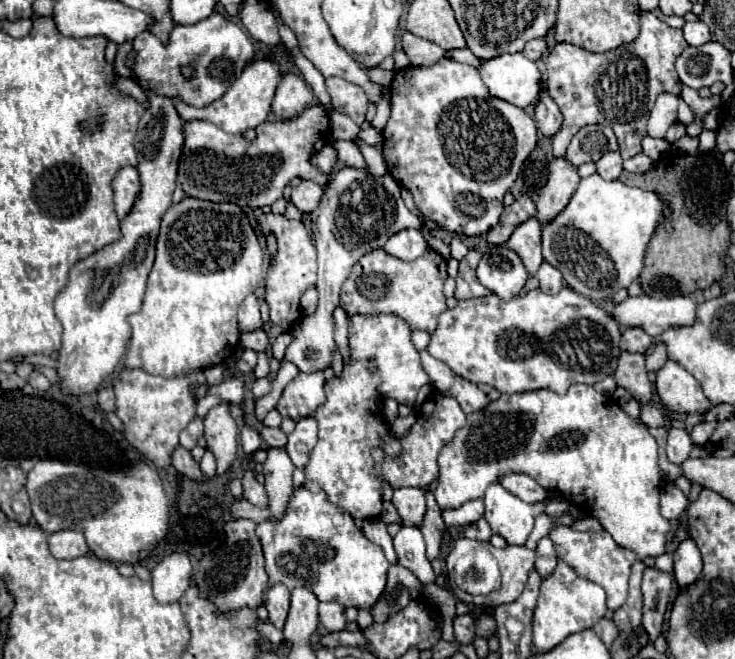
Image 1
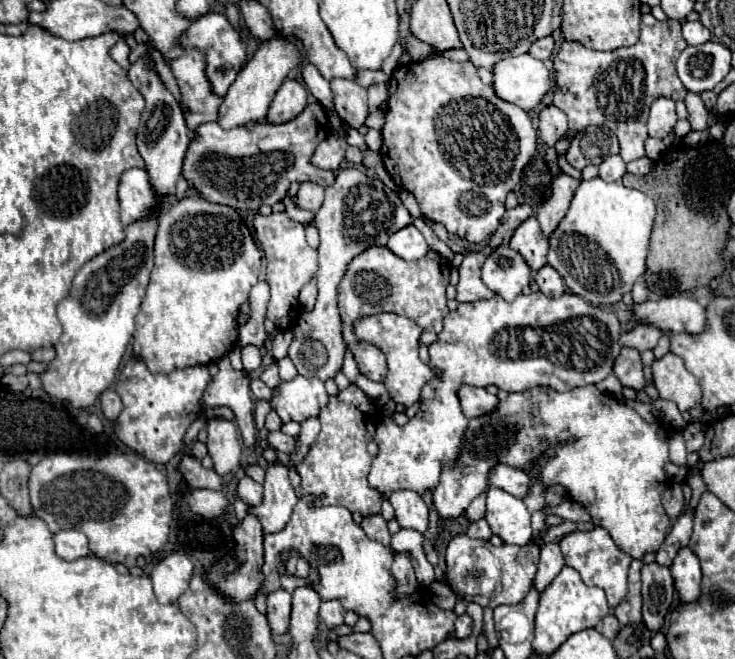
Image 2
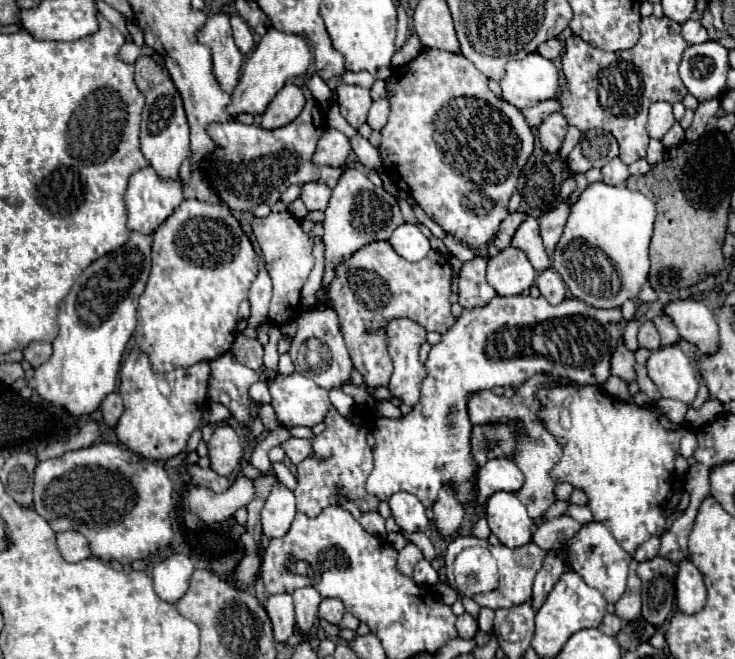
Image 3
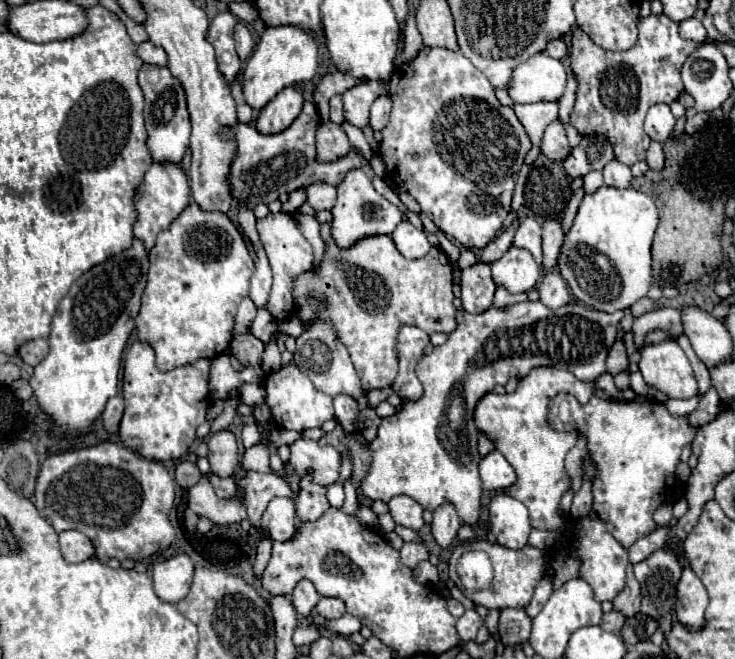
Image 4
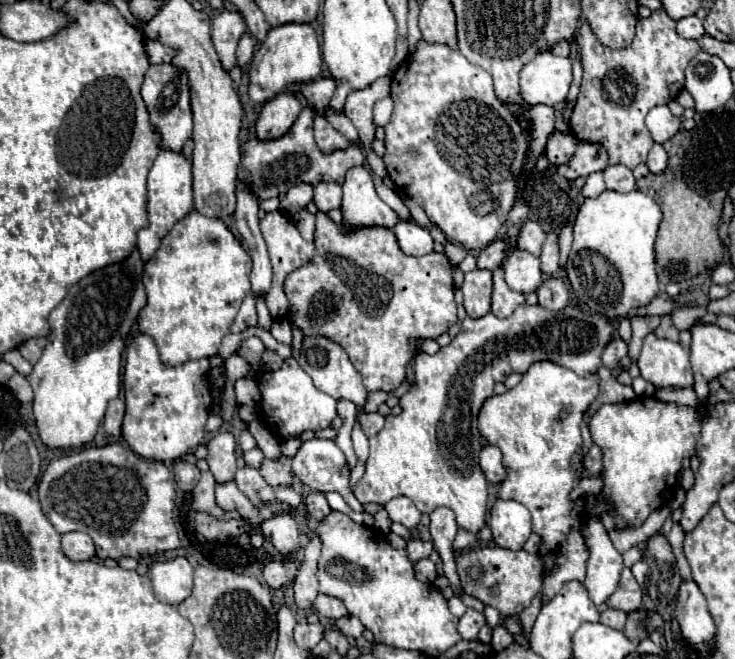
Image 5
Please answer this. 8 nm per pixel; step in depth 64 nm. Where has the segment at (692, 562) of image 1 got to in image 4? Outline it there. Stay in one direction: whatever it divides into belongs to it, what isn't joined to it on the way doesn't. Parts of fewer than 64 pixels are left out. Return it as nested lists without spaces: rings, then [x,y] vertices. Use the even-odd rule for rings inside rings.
[[[686,566],[678,582],[678,592],[676,592],[678,622],[694,632],[704,630],[706,628],[706,616],[704,616],[706,606],[708,606],[708,594],[702,582],[698,580],[698,576],[692,572],[692,568]]]

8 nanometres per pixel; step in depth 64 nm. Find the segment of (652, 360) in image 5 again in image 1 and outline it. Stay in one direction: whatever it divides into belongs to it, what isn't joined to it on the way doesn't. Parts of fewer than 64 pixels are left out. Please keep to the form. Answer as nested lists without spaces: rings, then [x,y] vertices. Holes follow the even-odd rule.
[[[670,358],[656,372],[656,390],[662,404],[680,414],[706,412],[712,408],[698,380],[692,374],[688,374],[676,360]]]

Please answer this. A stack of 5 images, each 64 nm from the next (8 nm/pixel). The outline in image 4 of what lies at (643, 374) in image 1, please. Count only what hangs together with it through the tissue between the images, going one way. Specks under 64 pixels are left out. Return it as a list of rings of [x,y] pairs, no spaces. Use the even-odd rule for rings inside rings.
[[[618,338],[614,342],[614,346],[610,348],[608,352],[608,358],[606,358],[606,370],[610,374],[618,374],[618,372],[626,372],[628,370],[628,356],[626,356],[626,346],[624,346],[624,340]]]

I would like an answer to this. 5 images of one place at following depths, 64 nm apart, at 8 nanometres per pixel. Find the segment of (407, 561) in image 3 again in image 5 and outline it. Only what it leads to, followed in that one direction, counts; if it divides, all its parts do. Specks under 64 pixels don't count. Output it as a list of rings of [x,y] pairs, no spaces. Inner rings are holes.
[[[410,540],[408,542],[408,558],[412,560],[412,562],[418,562],[418,560],[422,560],[422,558],[428,558],[430,556],[430,552],[434,550],[434,542],[432,540]]]

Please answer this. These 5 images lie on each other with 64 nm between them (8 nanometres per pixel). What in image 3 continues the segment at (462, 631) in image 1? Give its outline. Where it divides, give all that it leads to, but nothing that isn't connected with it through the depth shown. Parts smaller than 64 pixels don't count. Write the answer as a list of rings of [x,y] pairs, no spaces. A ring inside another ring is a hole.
[[[464,612],[464,614],[456,620],[456,630],[458,630],[458,636],[460,636],[460,638],[472,640],[474,634],[478,632],[478,620],[476,620],[472,614]]]

